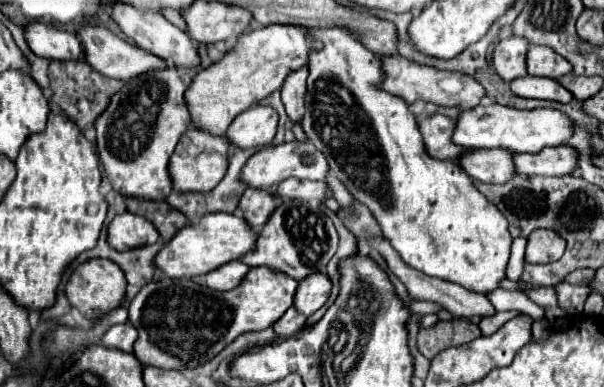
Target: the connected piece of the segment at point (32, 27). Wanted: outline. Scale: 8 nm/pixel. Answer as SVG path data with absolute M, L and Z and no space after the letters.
M28 24L26 40L34 54L50 60L66 62L68 58L84 58L84 46L72 32L58 30L46 24Z

